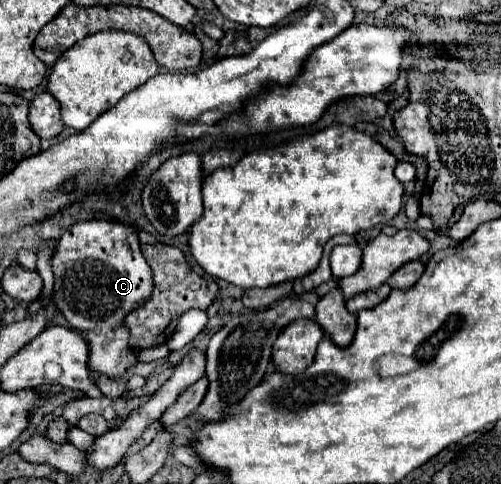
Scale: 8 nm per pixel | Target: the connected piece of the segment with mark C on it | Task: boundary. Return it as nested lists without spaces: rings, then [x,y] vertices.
[[[81,221],[81,223],[75,223],[71,225],[59,239],[59,245],[51,257],[51,269],[53,269],[53,275],[55,275],[55,289],[53,289],[53,303],[55,307],[59,309],[59,313],[65,317],[65,321],[83,331],[85,337],[87,337],[87,343],[89,343],[89,377],[95,381],[95,377],[103,375],[103,377],[109,377],[109,379],[121,379],[121,375],[125,375],[125,371],[133,365],[137,365],[137,351],[131,349],[129,345],[129,329],[125,327],[125,317],[129,315],[129,311],[141,307],[147,299],[149,299],[149,293],[153,291],[153,275],[149,273],[149,265],[139,249],[139,237],[137,237],[137,229],[131,227],[131,225],[125,225],[125,223],[119,223],[119,221]]]

